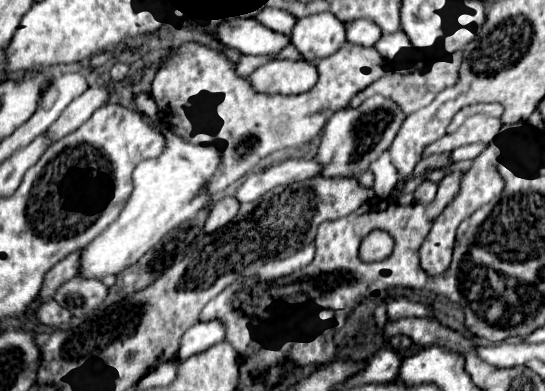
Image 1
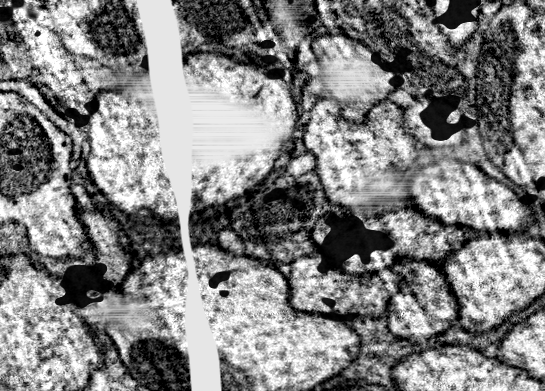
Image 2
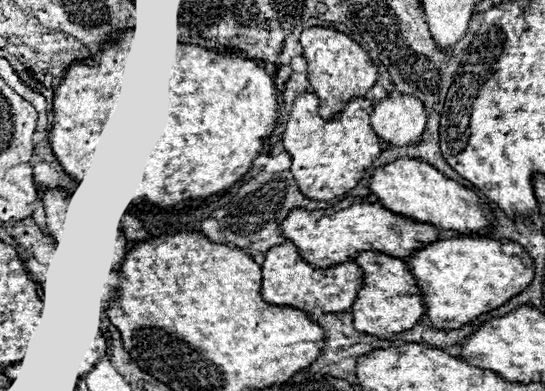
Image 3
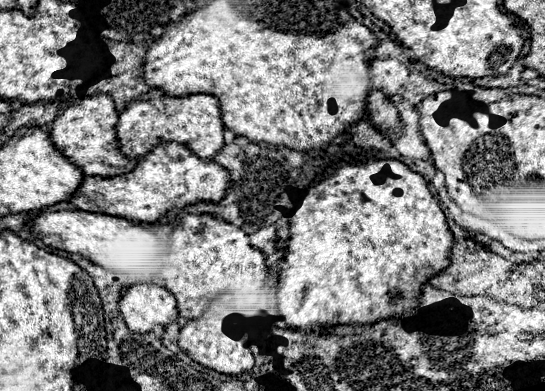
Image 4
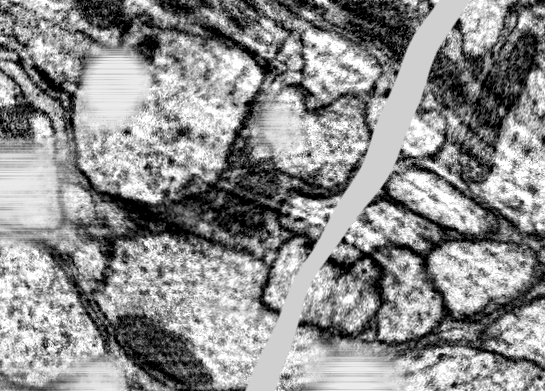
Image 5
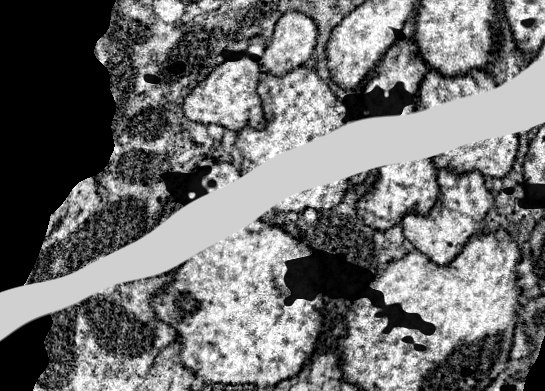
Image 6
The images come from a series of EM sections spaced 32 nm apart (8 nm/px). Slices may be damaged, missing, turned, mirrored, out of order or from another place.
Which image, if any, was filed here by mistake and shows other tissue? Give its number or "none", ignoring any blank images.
1

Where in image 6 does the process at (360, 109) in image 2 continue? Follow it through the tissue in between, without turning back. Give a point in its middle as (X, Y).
(229, 96)

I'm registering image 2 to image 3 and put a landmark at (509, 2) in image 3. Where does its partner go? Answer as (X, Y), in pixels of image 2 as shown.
(519, 3)

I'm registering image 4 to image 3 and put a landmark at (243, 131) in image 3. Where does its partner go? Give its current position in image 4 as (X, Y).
(309, 251)

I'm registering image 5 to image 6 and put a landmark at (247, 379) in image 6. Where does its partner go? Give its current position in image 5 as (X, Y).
(80, 142)

